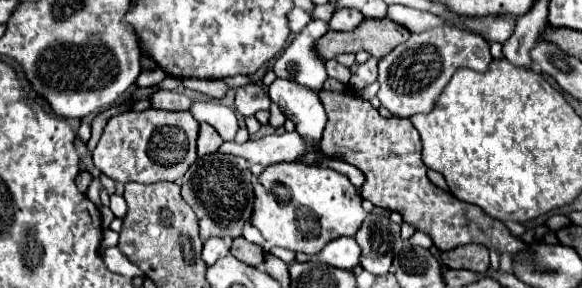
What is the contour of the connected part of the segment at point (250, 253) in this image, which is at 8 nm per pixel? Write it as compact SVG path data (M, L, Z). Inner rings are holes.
M236 237L232 241L232 249L230 253L240 259L242 263L248 263L252 267L260 267L264 263L264 251L260 245L254 245L250 241L246 241L244 237Z

